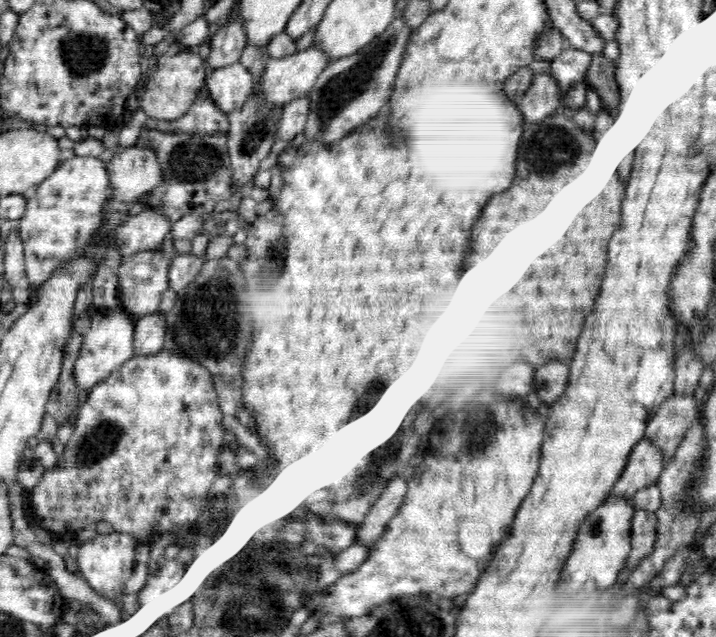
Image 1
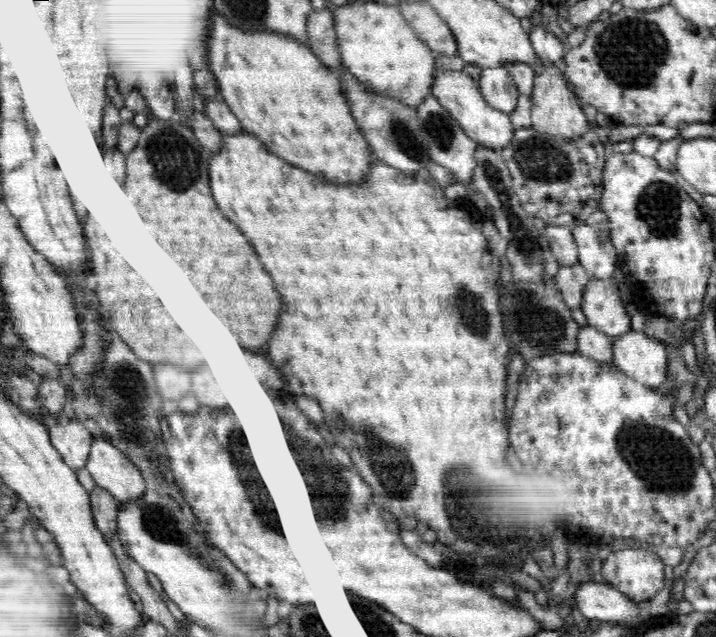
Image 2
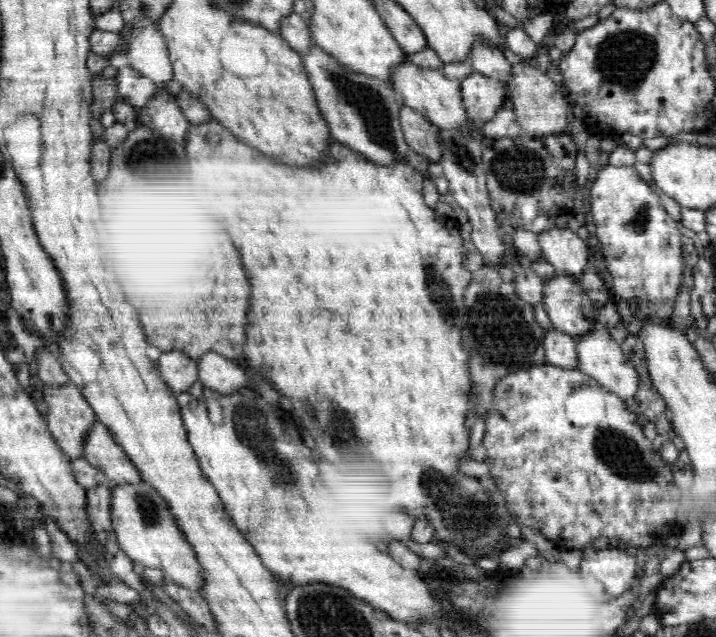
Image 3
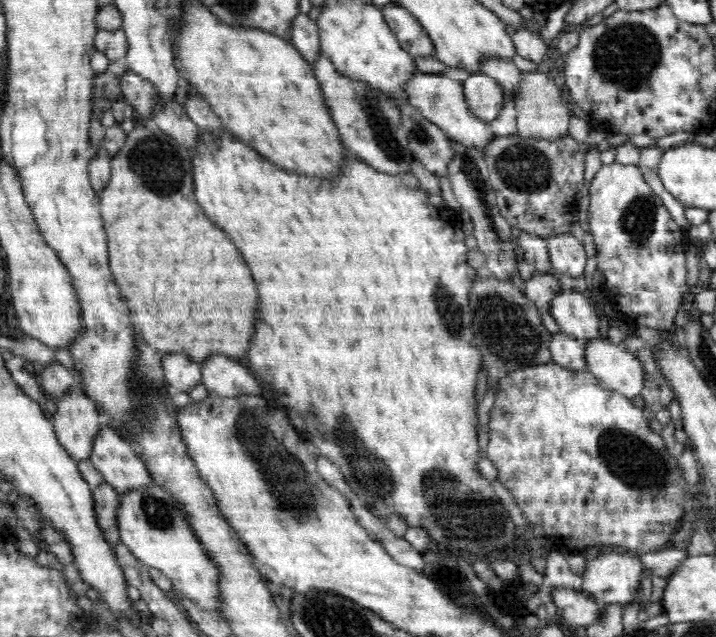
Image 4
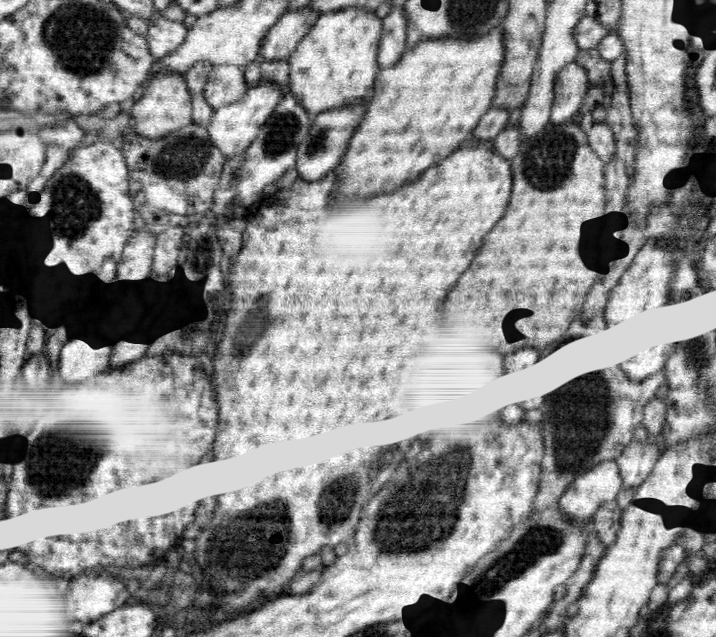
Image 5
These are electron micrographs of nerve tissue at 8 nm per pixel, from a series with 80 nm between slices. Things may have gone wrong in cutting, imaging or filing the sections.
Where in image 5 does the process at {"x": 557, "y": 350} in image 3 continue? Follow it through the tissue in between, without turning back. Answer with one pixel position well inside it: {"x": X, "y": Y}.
{"x": 129, "y": 348}

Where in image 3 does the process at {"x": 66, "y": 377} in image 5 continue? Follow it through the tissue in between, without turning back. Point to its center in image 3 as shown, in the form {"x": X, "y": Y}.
{"x": 598, "y": 355}

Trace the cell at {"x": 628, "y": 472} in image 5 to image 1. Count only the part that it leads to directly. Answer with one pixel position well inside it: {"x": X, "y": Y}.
{"x": 669, "y": 423}

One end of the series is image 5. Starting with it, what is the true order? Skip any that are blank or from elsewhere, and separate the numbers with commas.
5, 2, 4, 3, 1

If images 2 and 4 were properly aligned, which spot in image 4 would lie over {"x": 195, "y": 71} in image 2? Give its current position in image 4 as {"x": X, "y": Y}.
{"x": 184, "y": 77}

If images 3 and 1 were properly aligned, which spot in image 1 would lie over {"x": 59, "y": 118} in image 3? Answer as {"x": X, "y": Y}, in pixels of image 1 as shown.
{"x": 666, "y": 128}

